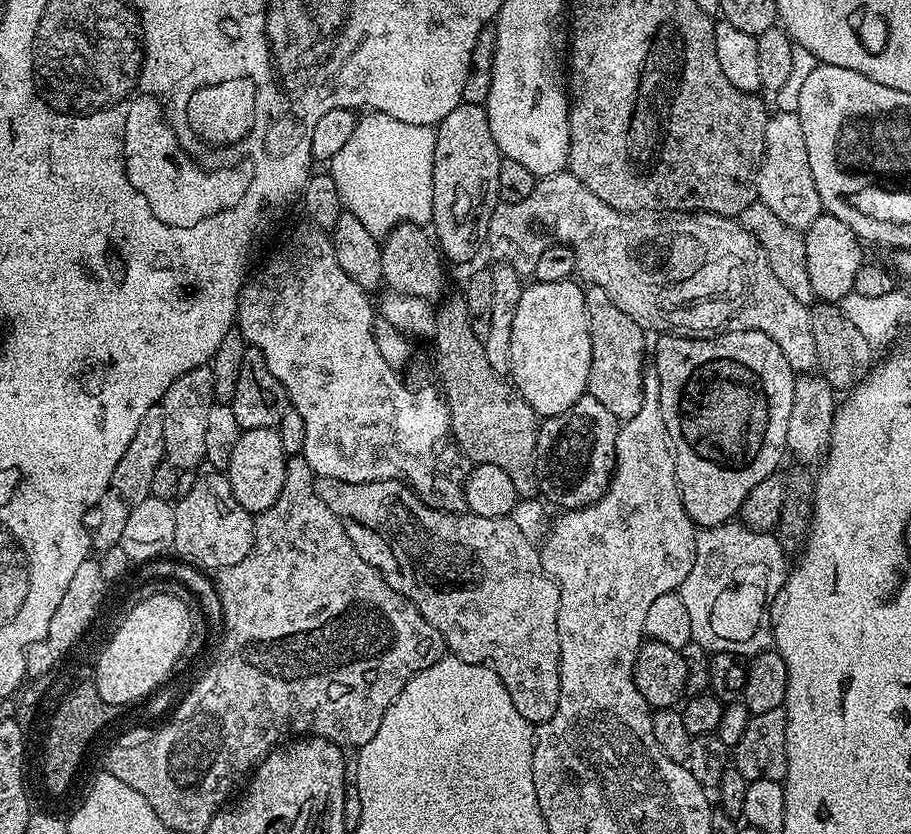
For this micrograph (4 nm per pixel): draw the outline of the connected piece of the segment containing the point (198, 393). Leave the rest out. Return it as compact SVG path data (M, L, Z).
M211 367L195 368L186 370L182 378L178 378L166 390L163 400L160 401L162 418L166 418L164 424L164 459L171 462L178 469L199 469L205 463L204 455L206 454L206 421L214 403L214 374Z

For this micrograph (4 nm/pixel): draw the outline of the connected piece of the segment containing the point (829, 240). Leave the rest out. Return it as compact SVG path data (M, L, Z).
M821 214L809 228L803 229L806 246L806 270L810 270L810 286L813 297L820 302L839 302L853 292L854 278L866 263L865 245L856 231L842 218Z

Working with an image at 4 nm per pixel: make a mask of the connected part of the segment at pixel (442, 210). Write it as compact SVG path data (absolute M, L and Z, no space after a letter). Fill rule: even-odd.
M459 104L440 124L435 125L434 239L449 261L468 260L485 247L491 215L501 201L498 190L498 166L501 154L490 134L488 109L482 104Z

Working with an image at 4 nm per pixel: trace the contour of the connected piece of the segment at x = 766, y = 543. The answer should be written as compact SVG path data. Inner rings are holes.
M729 522L720 524L717 528L703 529L696 538L696 557L694 558L694 566L690 566L690 574L686 574L686 578L680 583L678 589L678 594L682 598L684 605L686 605L686 610L690 613L690 630L692 631L694 643L705 648L709 654L728 652L732 656L741 658L753 658L759 655L760 652L771 649L773 647L772 618L774 615L774 605L776 596L780 593L781 588L784 587L786 579L784 559L786 559L785 550L772 532L755 532L752 528L747 528L743 522Z

